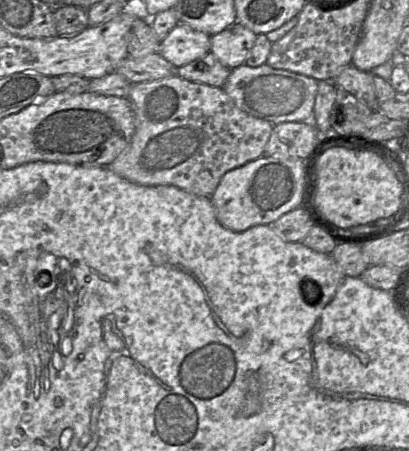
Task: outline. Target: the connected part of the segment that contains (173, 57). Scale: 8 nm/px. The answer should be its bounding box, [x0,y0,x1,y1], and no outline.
[159,23,211,68]

